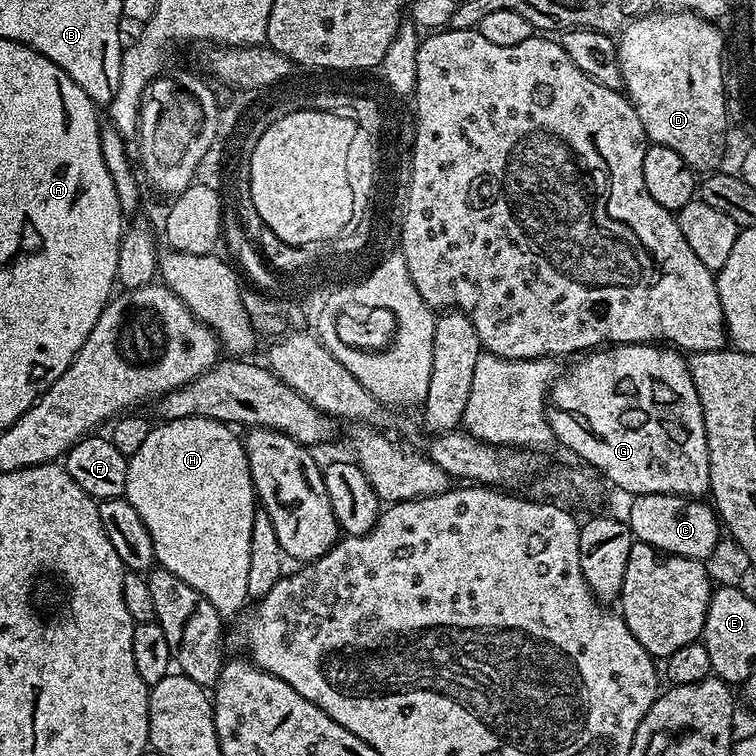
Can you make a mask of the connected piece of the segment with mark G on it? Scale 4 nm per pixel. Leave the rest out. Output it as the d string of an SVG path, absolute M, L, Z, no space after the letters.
M653 342L604 346L589 351L580 359L584 358L565 376L564 373L557 375L551 385L550 403L546 411L553 437L557 441L561 440L580 459L577 461L595 470L605 481L608 479L614 487L628 492L629 497L646 494L707 497L710 458L706 426L685 353L675 347Z

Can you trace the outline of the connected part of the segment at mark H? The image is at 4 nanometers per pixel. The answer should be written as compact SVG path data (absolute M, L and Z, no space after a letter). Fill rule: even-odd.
M201 416L157 423L152 432L146 434L146 442L142 442L138 454L128 457L126 486L123 495L124 499L130 502L130 506L134 506L134 510L138 510L142 522L146 522L146 530L150 530L150 542L154 542L154 554L156 555L155 563L161 568L170 570L170 574L178 574L178 578L182 578L182 582L186 582L186 586L194 586L194 590L198 590L198 594L202 594L202 598L206 598L206 602L210 602L210 606L214 606L214 610L218 610L221 617L224 618L232 615L235 617L250 600L246 590L246 577L250 570L250 530L254 526L254 514L258 511L256 488L252 484L250 466L244 453L244 442L238 436L236 440L236 436L232 432L235 431L220 420L211 420Z

